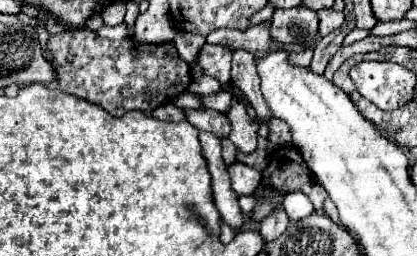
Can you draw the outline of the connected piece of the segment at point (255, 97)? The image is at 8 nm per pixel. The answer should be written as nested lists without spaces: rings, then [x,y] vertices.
[[[236,50],[232,60],[232,84],[250,100],[256,110],[256,116],[266,120],[270,114],[266,112],[266,104],[262,104],[260,94],[260,80],[254,68],[254,56],[246,50]]]

